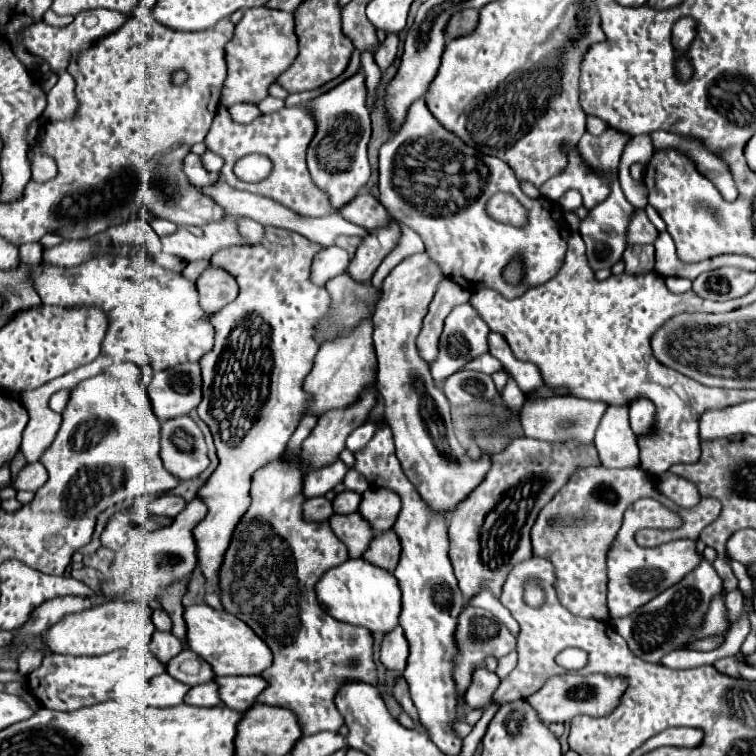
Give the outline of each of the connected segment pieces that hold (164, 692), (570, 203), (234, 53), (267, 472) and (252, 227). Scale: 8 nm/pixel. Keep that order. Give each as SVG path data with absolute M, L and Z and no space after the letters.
M167 673L157 675L157 677L151 679L151 699L149 699L149 703L153 707L173 707L173 705L179 705L179 703L183 703L183 697L185 697L187 689L191 689L191 687L175 681Z
M567 191L561 199L559 205L563 211L575 211L577 207L581 207L581 195L577 191Z
M253 7L245 11L243 19L235 25L233 39L225 45L227 79L221 87L221 105L231 107L235 103L257 105L267 97L267 87L283 73L297 57L297 37L293 31L293 15L287 11Z
M295 457L293 463L279 459L255 473L255 481L251 485L251 507L247 509L243 521L239 521L235 529L235 537L227 549L223 569L219 571L219 587L225 611L245 621L255 631L255 635L267 643L267 647L273 653L273 665L261 673L261 677L267 681L267 687L257 697L257 703L285 707L293 711L297 715L301 733L315 735L319 731L337 731L343 725L343 717L333 703L339 679L357 679L377 685L379 689L383 689L383 685L377 681L371 651L371 631L333 619L317 603L315 583L321 579L325 571L347 561L349 555L327 523L303 521L301 503L305 501L305 497L301 493L301 485L303 471L299 469L299 457Z
M241 217L237 221L237 229L239 229L241 239L247 245L257 245L261 241L261 237L263 237L263 225L259 225L257 221L253 221L249 217Z

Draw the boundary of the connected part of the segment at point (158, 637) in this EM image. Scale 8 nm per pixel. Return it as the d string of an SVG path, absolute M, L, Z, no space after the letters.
M155 631L153 633L153 639L149 643L149 649L151 653L161 661L161 663L167 663L169 659L173 659L177 653L181 653L181 643L179 639L175 639L171 633L161 633L161 631Z

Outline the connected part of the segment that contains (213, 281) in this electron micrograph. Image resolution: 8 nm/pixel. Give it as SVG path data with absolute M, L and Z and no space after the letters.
M207 267L195 281L199 303L207 313L217 313L223 305L237 297L237 281L217 267Z

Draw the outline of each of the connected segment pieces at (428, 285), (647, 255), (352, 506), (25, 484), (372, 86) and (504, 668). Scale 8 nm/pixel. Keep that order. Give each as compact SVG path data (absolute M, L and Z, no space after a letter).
M409 255L405 257L383 281L381 287L381 299L375 307L373 315L373 341L375 341L375 351L377 351L377 361L379 361L379 373L377 373L377 391L385 399L385 421L393 431L395 447L397 447L397 459L401 461L401 467L409 481L417 487L417 491L427 499L427 503L435 509L447 509L451 511L479 481L485 477L487 467L489 467L489 455L483 453L479 461L469 459L469 455L461 449L453 435L453 425L451 425L451 413L449 413L449 401L443 395L443 391L435 385L431 377L429 363L423 361L423 357L417 351L417 335L421 331L421 321L427 313L427 307L433 299L433 293L437 289L437 283L443 279L443 273L439 267L425 255Z
M633 245L627 247L623 253L623 263L625 263L625 273L629 275L639 275L639 273L647 273L653 269L653 245Z
M343 491L343 493L335 495L335 499L333 499L333 511L335 513L353 513L353 511L357 511L359 501L361 501L359 493Z
M27 463L15 479L11 479L11 487L15 487L17 491L21 489L29 489L29 491L37 491L43 483L47 481L47 471L43 469L41 463Z
M365 49L361 53L361 67L365 73L365 81L367 81L367 89L369 89L369 105L371 105L375 99L375 93L377 93L379 79L381 79L381 69L373 61L373 49Z
M511 651L511 653L505 655L503 659L499 659L499 667L497 667L495 673L497 673L501 679L505 679L505 677L511 673L511 669L515 669L515 665L517 665L517 653Z

